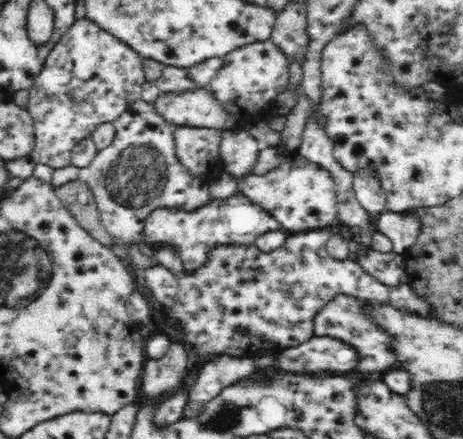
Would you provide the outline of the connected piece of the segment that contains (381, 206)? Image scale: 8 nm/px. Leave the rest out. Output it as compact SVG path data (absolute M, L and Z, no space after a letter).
M371 171L354 173L353 186L358 202L368 213L388 212L385 191Z

